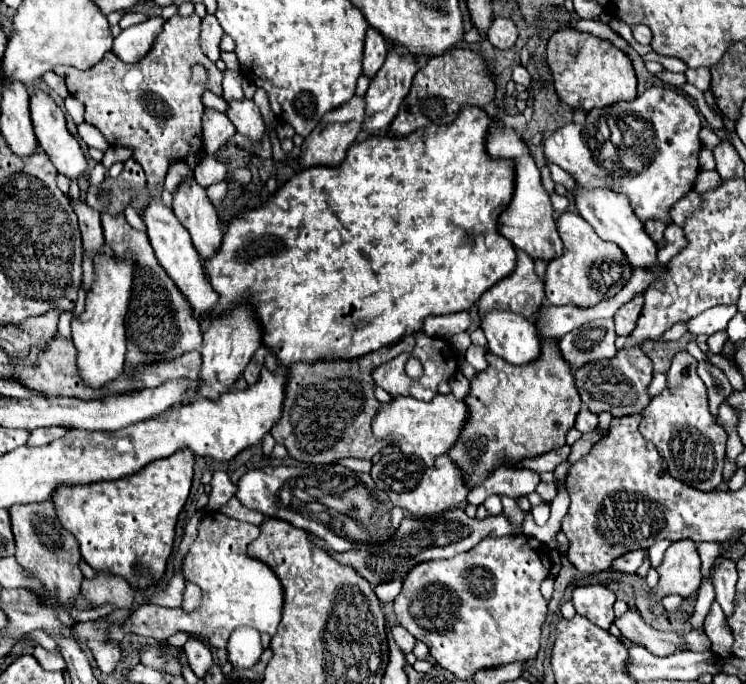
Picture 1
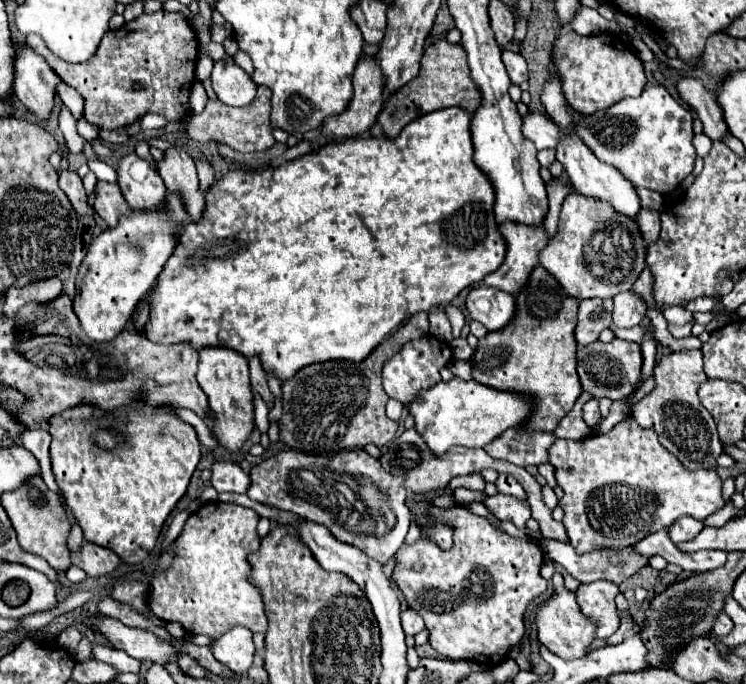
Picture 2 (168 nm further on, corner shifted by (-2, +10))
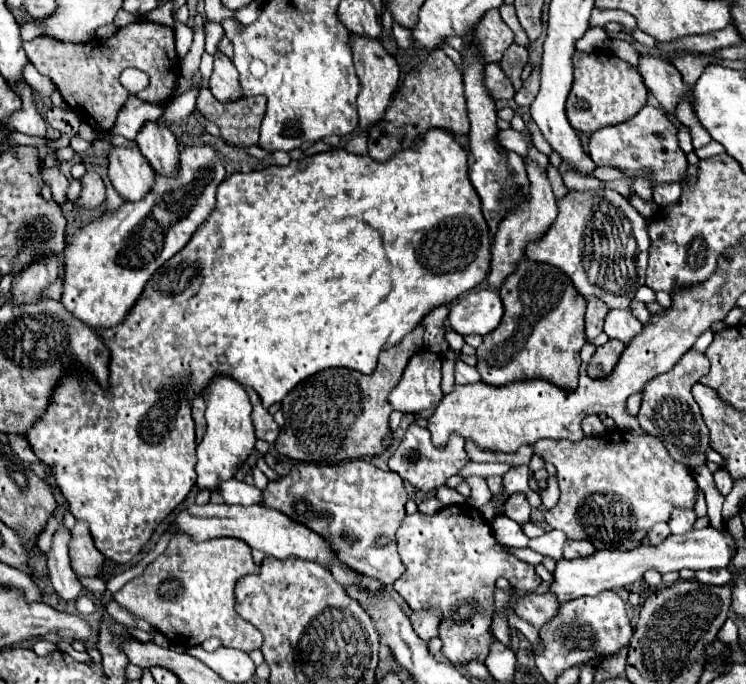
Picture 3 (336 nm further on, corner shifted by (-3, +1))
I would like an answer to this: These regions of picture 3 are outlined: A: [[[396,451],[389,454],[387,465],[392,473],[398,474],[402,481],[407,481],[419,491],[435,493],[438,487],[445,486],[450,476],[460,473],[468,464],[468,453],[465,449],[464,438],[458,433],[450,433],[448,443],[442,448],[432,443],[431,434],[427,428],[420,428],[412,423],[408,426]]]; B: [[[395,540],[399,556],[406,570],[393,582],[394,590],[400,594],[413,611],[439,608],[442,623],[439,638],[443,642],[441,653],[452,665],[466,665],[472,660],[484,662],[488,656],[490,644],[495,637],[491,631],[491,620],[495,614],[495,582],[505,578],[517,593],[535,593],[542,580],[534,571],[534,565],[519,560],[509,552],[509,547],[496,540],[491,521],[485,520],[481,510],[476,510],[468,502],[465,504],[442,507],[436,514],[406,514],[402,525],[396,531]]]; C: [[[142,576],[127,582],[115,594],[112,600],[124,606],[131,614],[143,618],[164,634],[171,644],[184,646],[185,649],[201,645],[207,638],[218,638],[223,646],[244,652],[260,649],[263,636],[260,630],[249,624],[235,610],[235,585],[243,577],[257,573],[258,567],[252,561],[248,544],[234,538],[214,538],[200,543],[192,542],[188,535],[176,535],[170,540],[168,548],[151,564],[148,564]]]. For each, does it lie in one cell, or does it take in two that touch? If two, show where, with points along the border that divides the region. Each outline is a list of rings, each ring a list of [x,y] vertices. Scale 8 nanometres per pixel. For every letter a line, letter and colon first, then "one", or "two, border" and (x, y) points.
A: one
B: one
C: one

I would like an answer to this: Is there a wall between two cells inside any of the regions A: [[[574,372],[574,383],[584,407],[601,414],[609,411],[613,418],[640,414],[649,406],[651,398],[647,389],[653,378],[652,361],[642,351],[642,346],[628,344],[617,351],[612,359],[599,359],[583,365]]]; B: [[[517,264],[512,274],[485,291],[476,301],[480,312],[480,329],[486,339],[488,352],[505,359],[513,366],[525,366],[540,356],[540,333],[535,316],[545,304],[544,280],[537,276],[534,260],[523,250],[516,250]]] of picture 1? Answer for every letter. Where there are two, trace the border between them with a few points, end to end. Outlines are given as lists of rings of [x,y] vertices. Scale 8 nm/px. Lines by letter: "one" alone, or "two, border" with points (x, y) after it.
A: one
B: two, border (480, 314), (494, 309), (504, 309), (517, 312), (529, 319), (534, 319)

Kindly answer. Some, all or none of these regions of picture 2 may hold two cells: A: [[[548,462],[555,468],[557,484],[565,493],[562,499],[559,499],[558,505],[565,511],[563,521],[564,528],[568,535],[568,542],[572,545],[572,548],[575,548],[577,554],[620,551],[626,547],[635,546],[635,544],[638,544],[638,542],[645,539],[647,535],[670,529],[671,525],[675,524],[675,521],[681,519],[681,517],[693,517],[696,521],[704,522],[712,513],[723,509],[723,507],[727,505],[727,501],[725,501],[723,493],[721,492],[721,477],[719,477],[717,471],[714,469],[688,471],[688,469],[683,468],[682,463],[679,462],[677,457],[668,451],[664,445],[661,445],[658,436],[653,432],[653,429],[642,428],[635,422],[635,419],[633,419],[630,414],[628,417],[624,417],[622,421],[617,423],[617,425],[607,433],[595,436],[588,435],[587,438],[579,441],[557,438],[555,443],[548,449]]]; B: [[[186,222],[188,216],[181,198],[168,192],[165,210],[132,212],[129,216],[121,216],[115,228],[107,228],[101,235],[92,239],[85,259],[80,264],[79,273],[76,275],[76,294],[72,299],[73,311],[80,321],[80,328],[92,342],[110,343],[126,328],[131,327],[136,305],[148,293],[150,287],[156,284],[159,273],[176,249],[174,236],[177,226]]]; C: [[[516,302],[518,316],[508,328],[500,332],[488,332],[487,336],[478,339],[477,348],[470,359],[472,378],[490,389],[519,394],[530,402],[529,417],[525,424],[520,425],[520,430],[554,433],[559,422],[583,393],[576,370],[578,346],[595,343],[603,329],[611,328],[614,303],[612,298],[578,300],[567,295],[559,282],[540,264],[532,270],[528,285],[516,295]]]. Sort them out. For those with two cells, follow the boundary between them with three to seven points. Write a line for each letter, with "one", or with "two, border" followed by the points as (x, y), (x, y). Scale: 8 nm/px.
A: one
B: one
C: two, border (580, 300), (577, 305), (577, 321), (573, 329), (573, 336), (578, 345)

